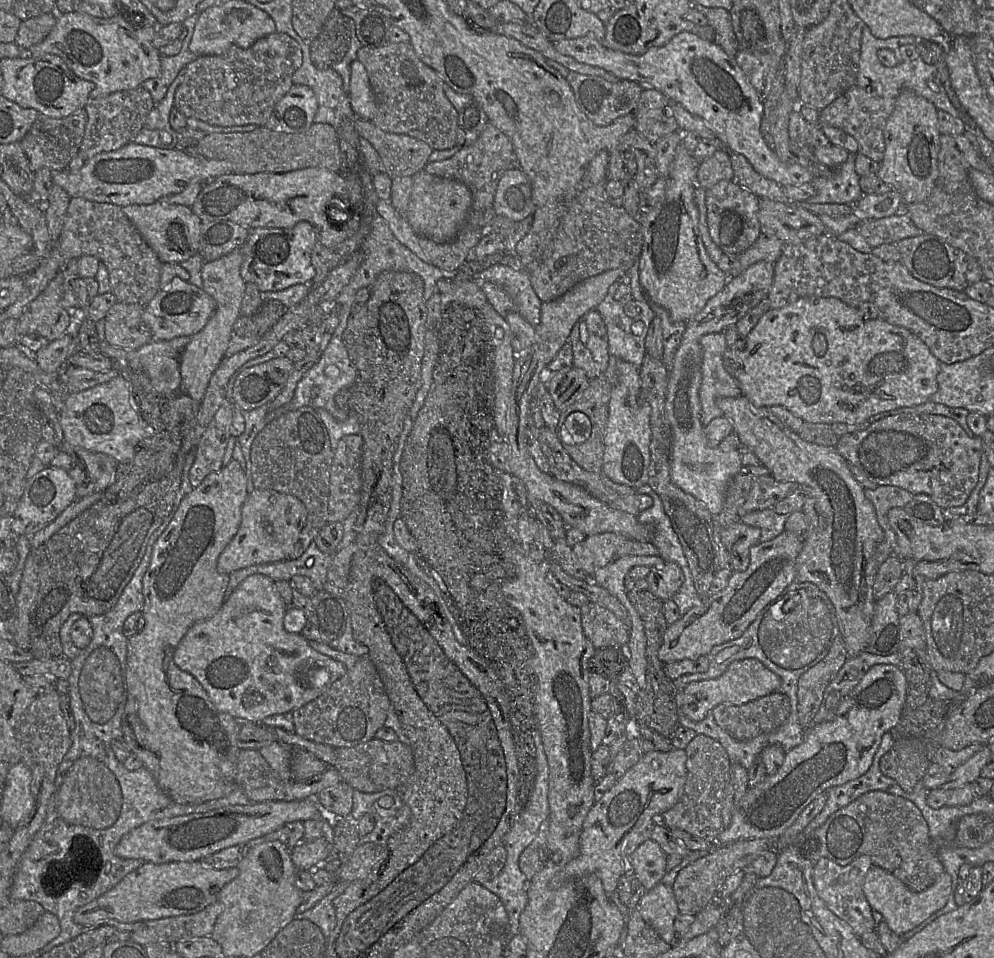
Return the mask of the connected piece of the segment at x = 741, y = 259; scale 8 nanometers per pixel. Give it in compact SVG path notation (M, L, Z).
M760 234L752 246L737 256L736 267L727 273L728 277L741 274L748 267L759 261L775 263L780 257L783 247L784 244L779 239Z

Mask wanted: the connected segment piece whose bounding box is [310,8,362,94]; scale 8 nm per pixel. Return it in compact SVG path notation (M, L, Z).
M335 8L311 42L310 56L318 69L336 71L342 78L344 90L349 94L351 64L357 60L361 47L354 21Z

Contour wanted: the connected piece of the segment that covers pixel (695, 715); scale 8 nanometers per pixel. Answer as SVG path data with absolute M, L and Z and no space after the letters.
M757 659L734 661L720 677L691 682L677 693L678 718L682 714L693 721L702 721L716 706L740 706L777 692L781 679Z

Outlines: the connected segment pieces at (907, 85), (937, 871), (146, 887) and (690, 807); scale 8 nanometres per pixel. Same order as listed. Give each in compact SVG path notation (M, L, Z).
M864 26L856 85L874 96L895 99L903 89L908 89L930 101L937 110L945 111L952 117L960 118L960 113L953 107L948 98L935 65L925 63L921 57L912 61L900 61L894 67L886 67L879 61L877 52L880 49L888 48L898 53L901 46L914 45L918 40L920 39L910 35L879 39L872 34L867 26Z
M879 790L860 796L831 815L822 826L810 832L803 831L792 845L814 864L821 858L827 858L845 866L862 855L869 856L873 866L887 870L914 892L921 892L932 886L945 871L936 845L930 837L928 824L919 808L908 799Z
M145 861L110 890L79 907L74 913L74 921L84 927L98 927L110 920L131 923L194 914L219 901L219 891L238 874L237 867L214 869L201 861L161 864Z
M702 734L696 737L686 747L687 779L679 801L661 815L661 823L669 829L684 830L709 842L716 842L718 835L729 825L732 803L731 761L725 748L716 740Z

